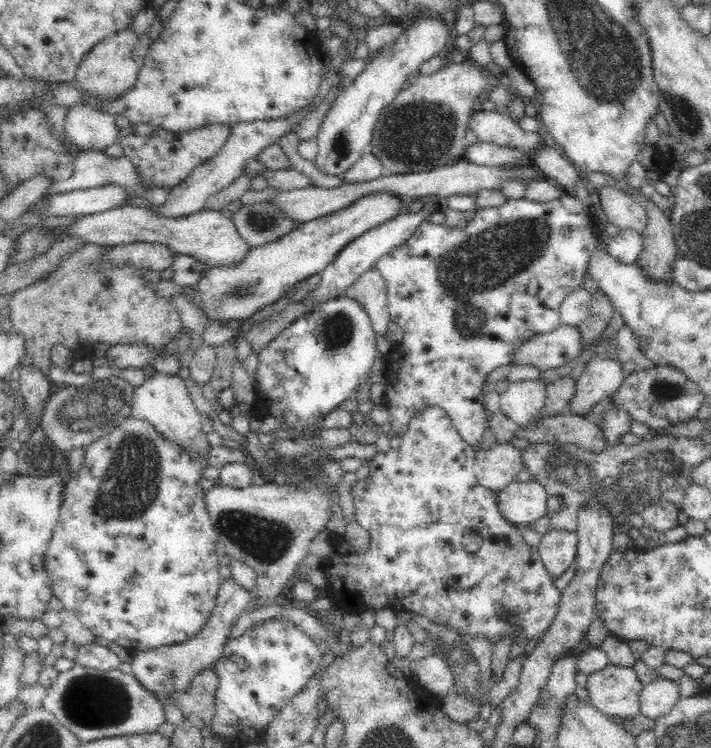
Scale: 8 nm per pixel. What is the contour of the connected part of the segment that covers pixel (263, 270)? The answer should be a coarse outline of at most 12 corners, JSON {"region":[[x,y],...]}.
{"region":[[370,194],[206,268],[204,320],[242,320],[404,210]]}

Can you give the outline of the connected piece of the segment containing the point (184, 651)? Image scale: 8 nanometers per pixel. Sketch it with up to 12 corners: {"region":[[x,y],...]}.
{"region":[[221,582],[188,640],[133,653],[134,678],[178,704],[225,654],[251,593]]}

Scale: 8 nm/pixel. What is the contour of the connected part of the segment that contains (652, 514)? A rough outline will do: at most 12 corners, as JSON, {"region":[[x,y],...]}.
{"region":[[651,500],[641,516],[629,512],[628,526],[648,526],[663,535],[678,526],[677,504]]}

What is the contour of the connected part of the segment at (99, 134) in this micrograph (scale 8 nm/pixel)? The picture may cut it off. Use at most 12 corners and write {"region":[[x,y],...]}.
{"region":[[81,102],[67,107],[64,134],[103,151],[122,134],[114,116]]}

